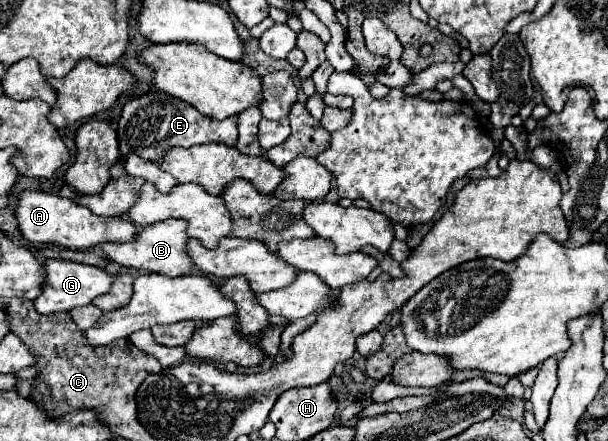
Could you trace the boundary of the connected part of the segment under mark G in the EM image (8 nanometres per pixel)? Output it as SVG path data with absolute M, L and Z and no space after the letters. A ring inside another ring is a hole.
M45 260L43 268L45 268L45 280L41 284L41 294L33 300L33 308L39 314L69 312L71 308L87 306L91 304L95 296L105 294L115 280L115 276L109 276L101 268L79 264L79 262L69 262L69 260Z

